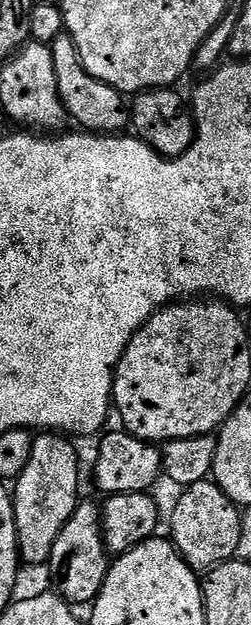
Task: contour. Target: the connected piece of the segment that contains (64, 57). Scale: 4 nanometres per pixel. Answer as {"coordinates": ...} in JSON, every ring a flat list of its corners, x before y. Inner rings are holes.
{"coordinates":[[63,33,52,44,52,61,56,65,56,85,66,106,66,114,74,119,79,128,86,133,122,133,131,126,130,107,127,96,112,89,112,85,104,85,104,81,96,81,82,68,80,53,76,49,76,41,68,33]]}

